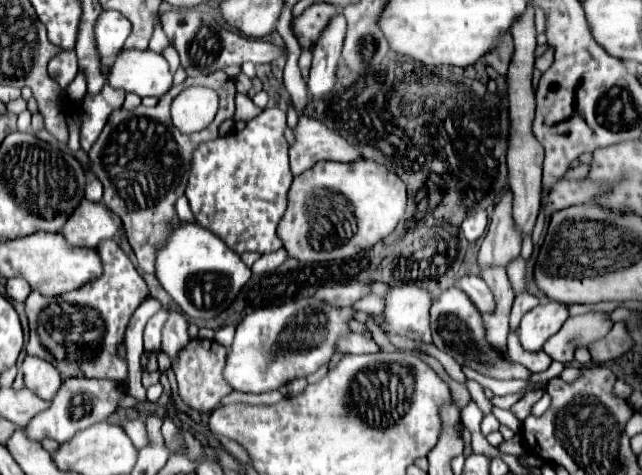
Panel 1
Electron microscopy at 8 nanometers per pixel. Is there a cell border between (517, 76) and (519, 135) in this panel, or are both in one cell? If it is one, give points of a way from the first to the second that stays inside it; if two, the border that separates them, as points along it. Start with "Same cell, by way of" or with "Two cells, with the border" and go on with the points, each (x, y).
Same cell, by way of (527, 106)

